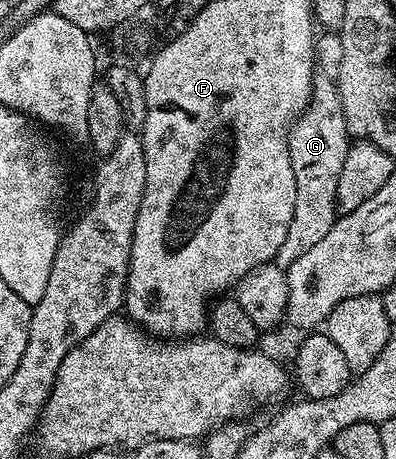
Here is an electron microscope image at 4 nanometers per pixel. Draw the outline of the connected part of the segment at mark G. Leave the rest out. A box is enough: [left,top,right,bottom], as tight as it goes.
[275,75,353,266]

